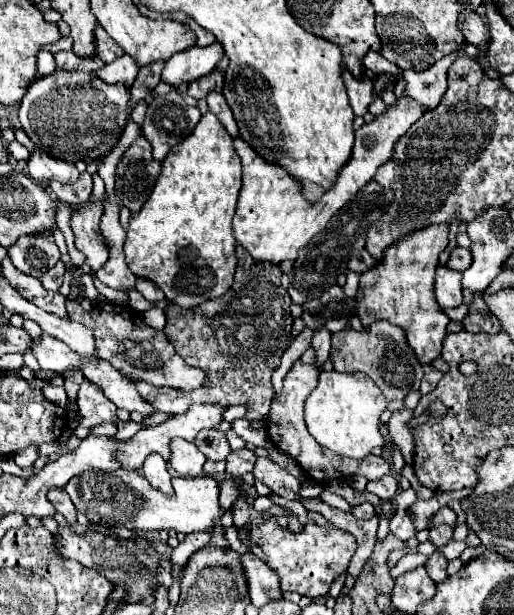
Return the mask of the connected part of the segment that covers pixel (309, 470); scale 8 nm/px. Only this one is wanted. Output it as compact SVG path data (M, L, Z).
M294 362L294 366L290 368L290 372L284 376L284 386L282 386L282 392L280 396L276 396L272 400L272 410L268 414L268 420L272 426L268 426L268 436L270 436L270 442L282 450L284 454L292 456L300 468L310 476L314 478L316 482L328 482L328 480L338 480L338 478L350 478L354 474L358 476L364 476L368 480L378 480L382 478L384 474L388 474L390 466L388 462L382 458L382 456L374 456L370 454L368 458L356 462L352 458L340 458L338 454L332 454L330 450L322 448L316 440L312 440L312 436L308 434L306 430L306 422L304 422L304 402L308 398L308 394L316 388L316 382L318 382L318 368L316 366L310 366L310 364L304 364L304 362Z

